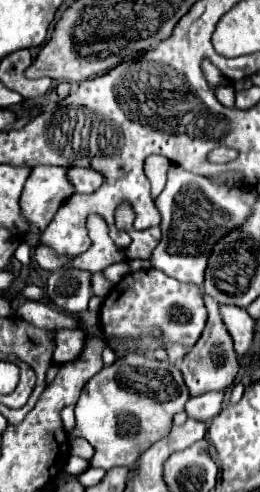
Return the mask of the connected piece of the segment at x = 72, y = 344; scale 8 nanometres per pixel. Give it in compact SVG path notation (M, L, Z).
M58 329L54 331L54 343L56 347L52 359L56 363L64 363L80 355L80 349L84 345L84 333L80 329Z

